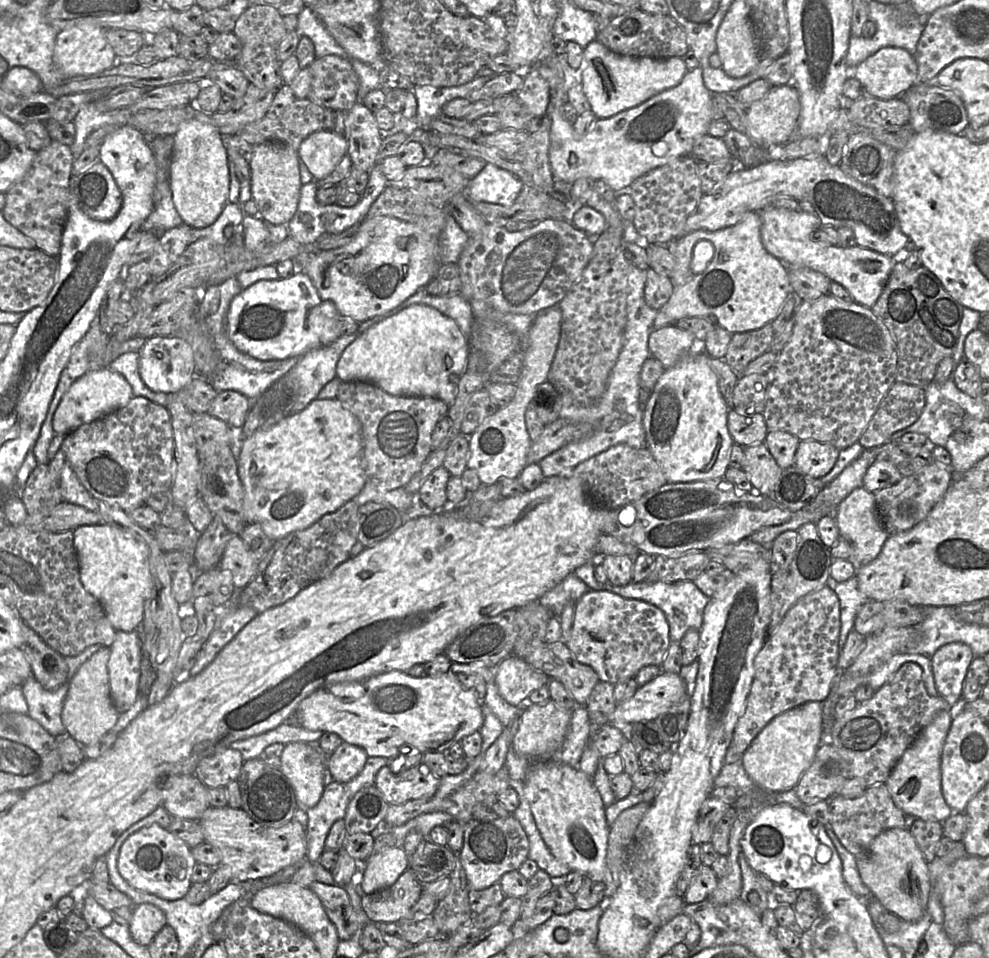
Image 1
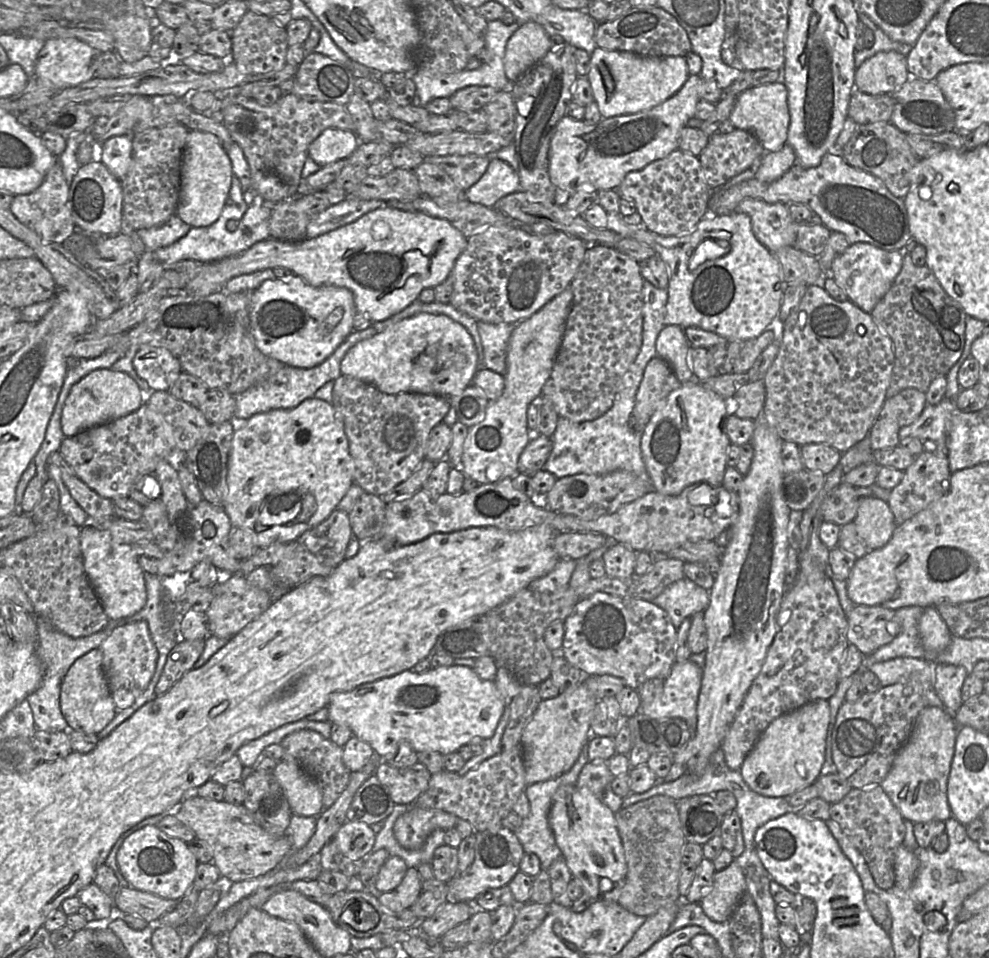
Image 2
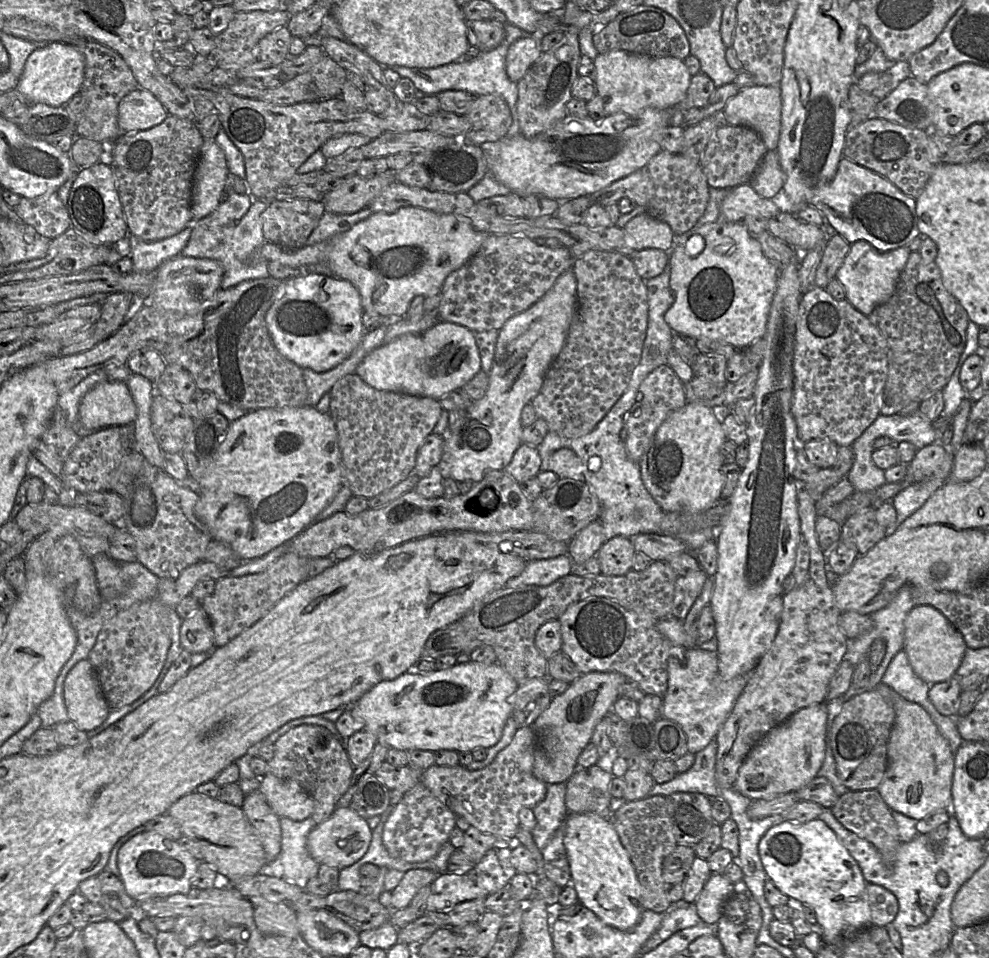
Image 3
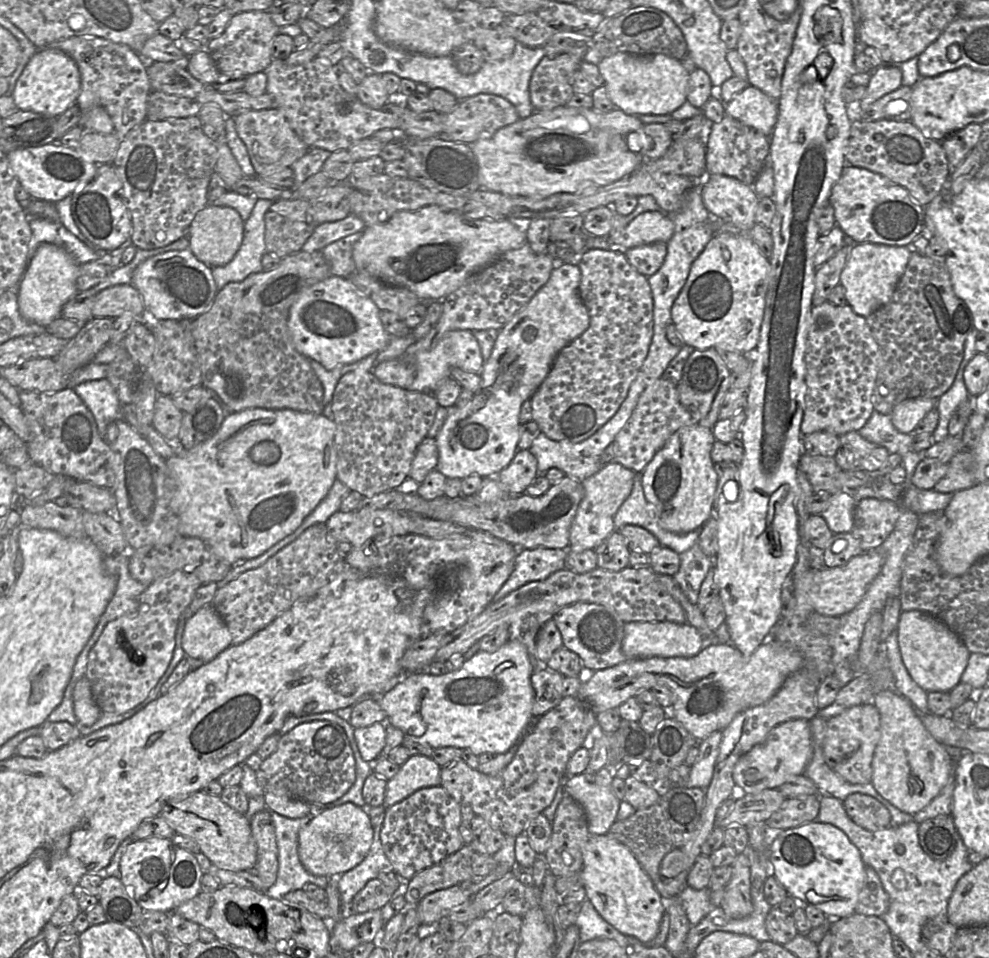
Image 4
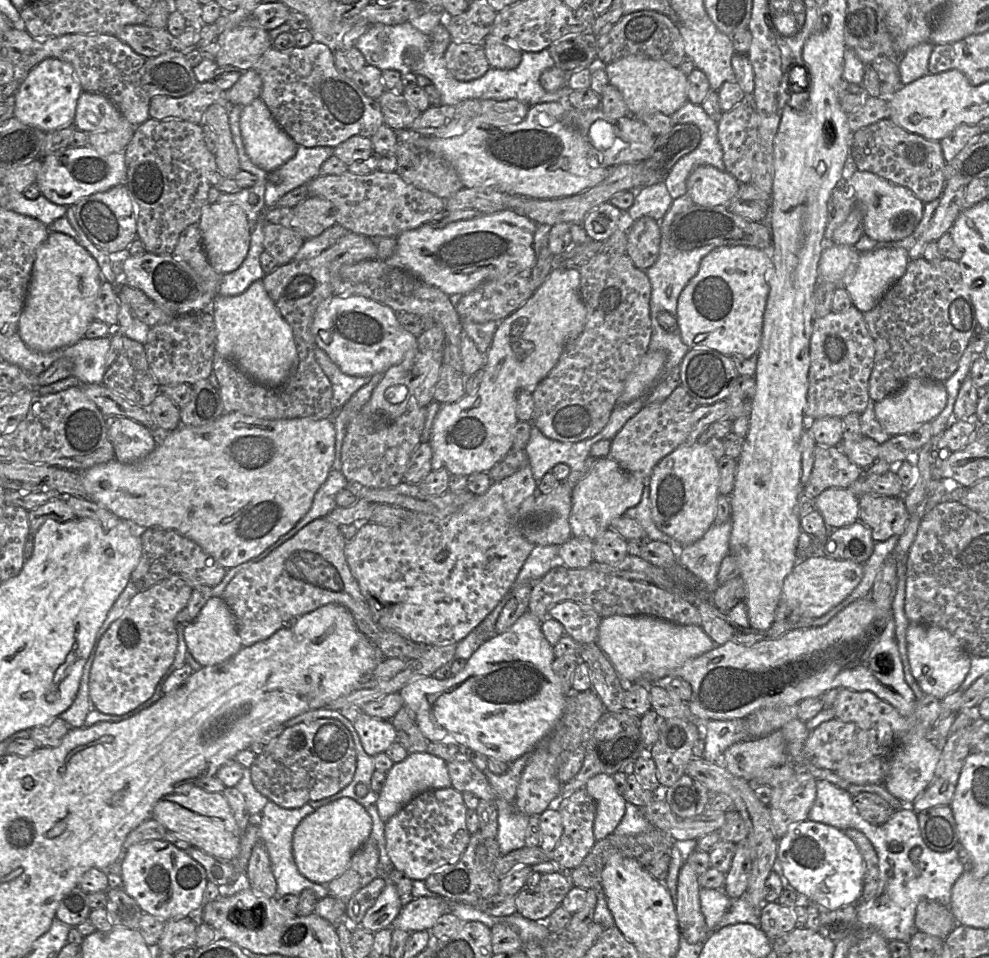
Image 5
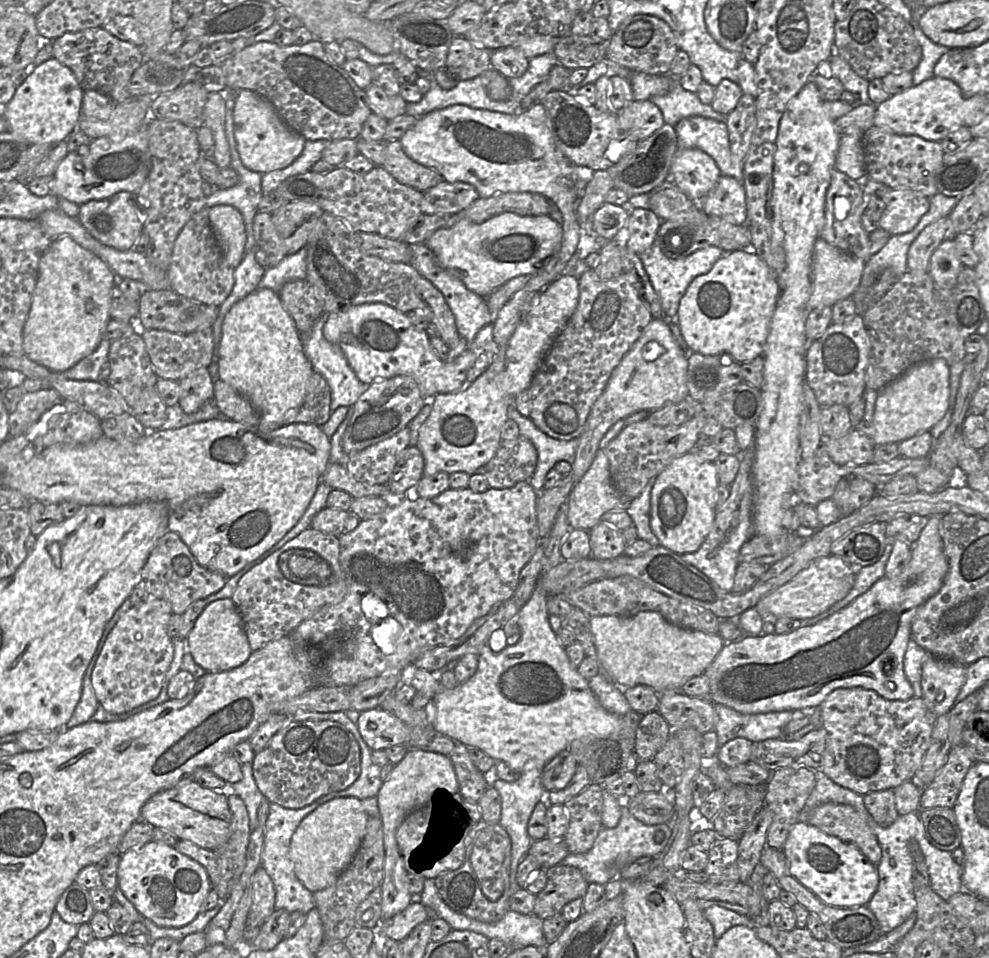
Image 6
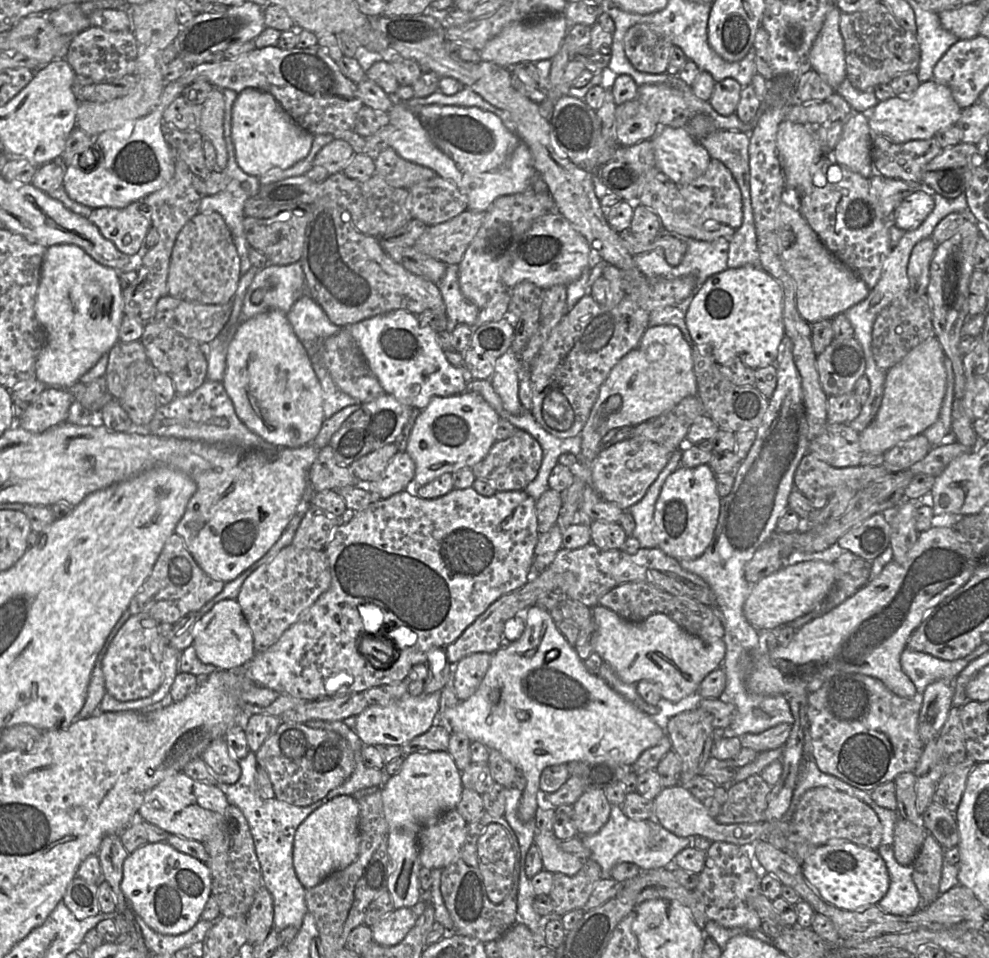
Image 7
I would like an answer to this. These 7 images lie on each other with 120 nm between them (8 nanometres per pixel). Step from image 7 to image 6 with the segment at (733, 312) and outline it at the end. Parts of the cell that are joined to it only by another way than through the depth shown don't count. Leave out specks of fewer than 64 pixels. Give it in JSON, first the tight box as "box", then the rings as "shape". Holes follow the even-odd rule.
{"box":[677,250,780,363],"shape":[[[753,250],[727,252],[708,273],[693,279],[680,300],[677,318],[681,334],[691,351],[728,353],[740,363],[750,362],[763,356],[780,293],[775,274]]]}

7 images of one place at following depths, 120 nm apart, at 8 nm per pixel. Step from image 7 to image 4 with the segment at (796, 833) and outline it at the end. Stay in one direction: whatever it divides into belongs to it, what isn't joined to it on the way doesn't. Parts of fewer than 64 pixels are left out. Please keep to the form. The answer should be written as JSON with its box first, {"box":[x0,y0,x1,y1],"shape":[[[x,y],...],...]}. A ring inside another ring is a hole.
{"box":[855,866,889,917],"shape":[[[865,866],[865,882],[855,906],[855,913],[881,917],[888,911],[889,906],[889,896],[876,871],[870,866]]]}

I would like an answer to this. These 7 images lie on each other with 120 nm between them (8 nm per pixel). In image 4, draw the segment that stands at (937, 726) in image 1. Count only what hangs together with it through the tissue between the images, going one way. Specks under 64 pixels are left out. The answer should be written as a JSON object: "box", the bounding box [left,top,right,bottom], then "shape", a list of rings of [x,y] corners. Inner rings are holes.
{"box":[871,691,955,815],"shape":[[[897,691],[876,693],[871,702],[880,714],[881,737],[872,760],[872,784],[885,800],[914,815],[926,807],[954,775],[955,762],[944,745],[922,724],[916,709]]]}

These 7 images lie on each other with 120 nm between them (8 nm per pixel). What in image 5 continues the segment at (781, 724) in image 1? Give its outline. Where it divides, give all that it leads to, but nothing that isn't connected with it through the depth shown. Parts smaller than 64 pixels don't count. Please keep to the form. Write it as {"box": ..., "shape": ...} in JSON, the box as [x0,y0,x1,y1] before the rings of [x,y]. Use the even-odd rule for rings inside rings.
{"box":[718,730,787,782],"shape":[[[777,730],[765,738],[731,745],[718,764],[732,775],[750,782],[763,770],[787,762],[786,740],[782,731]]]}

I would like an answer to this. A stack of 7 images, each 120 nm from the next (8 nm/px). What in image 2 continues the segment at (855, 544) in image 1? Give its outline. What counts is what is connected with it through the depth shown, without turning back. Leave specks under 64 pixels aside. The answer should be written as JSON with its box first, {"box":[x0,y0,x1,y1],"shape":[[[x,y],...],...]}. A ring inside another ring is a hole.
{"box":[853,497,897,550],"shape":[[[877,497],[861,499],[853,523],[868,550],[883,547],[897,527],[888,503]]]}

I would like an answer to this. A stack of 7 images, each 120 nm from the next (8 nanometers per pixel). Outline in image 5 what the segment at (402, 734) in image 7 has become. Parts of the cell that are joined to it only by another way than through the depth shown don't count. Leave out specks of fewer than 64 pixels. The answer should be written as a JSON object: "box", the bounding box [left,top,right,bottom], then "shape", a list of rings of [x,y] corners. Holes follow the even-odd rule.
{"box":[354,712,397,758],"shape":[[[361,712],[354,726],[365,752],[373,758],[397,741],[397,731],[390,720],[373,718]]]}

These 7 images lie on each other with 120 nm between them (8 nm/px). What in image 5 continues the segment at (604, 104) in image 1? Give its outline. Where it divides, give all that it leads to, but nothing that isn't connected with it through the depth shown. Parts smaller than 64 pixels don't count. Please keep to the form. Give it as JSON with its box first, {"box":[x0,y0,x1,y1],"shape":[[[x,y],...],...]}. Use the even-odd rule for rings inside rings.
{"box":[605,56,688,116],"shape":[[[627,56],[605,67],[609,84],[622,94],[631,116],[661,112],[671,116],[688,100],[688,76],[676,66],[663,60]]]}

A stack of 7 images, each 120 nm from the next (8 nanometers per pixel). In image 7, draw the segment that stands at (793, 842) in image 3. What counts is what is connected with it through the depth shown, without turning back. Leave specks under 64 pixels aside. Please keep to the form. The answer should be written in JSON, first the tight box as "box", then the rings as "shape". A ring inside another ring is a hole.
{"box":[801,841,890,911],"shape":[[[830,841],[816,847],[801,864],[802,873],[823,900],[846,911],[862,911],[875,906],[887,894],[890,878],[878,850],[849,841]]]}

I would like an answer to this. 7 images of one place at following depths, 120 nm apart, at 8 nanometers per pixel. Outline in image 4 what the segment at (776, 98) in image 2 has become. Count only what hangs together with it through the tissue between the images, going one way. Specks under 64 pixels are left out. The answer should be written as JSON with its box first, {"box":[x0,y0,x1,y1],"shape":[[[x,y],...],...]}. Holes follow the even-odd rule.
{"box":[725,84,778,137],"shape":[[[750,84],[725,104],[725,113],[770,137],[778,119],[778,102]]]}

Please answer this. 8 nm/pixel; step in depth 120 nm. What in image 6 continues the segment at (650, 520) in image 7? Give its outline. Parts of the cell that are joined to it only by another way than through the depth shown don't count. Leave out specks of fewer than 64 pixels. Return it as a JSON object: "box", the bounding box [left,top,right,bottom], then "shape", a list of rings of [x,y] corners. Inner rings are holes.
{"box":[627,477,659,547],"shape":[[[656,477],[650,479],[640,495],[627,504],[627,513],[637,529],[638,538],[647,541],[653,547],[659,546],[659,540],[650,527],[651,491]]]}

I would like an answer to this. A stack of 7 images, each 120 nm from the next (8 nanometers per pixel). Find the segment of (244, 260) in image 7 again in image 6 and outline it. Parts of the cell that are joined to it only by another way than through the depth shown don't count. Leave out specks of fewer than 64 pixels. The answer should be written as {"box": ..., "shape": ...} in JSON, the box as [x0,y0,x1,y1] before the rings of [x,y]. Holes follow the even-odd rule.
{"box":[205,88,263,253],"shape":[[[226,88],[219,93],[222,93],[226,99],[225,134],[226,134],[227,141],[229,143],[230,154],[231,154],[230,167],[238,173],[239,182],[231,188],[226,188],[226,189],[217,188],[212,193],[212,195],[207,197],[205,207],[211,208],[212,206],[216,206],[216,205],[230,205],[236,208],[242,214],[244,225],[245,225],[245,231],[246,231],[246,244],[245,244],[245,253],[246,253],[247,251],[250,251],[251,249],[258,246],[255,240],[255,236],[253,234],[252,224],[254,221],[254,217],[258,213],[258,205],[263,197],[262,186],[261,186],[263,174],[246,168],[243,165],[240,159],[240,155],[237,151],[237,144],[236,144],[235,133],[234,133],[234,107],[235,107],[235,93],[236,92],[237,91],[230,91],[229,88]]]}

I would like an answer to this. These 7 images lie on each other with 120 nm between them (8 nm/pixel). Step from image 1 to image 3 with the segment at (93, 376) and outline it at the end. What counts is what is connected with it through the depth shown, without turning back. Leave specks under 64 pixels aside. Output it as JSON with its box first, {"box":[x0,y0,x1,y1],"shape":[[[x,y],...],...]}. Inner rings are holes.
{"box":[75,379,137,437],"shape":[[[109,379],[88,391],[79,405],[79,420],[75,426],[82,437],[109,426],[132,424],[137,408],[128,385]]]}

